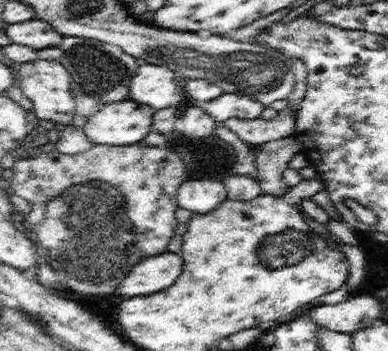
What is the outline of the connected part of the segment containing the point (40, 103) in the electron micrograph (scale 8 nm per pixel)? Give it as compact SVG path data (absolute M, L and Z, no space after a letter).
M38 59L24 63L21 67L21 88L26 98L33 103L34 111L39 118L48 119L56 125L70 125L77 114L77 99L74 98L73 72L61 61Z

